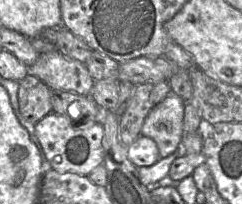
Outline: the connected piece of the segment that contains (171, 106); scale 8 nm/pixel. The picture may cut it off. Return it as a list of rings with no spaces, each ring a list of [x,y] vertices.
[[[175,93],[151,109],[141,128],[141,135],[152,138],[159,155],[165,158],[181,145],[185,102]]]

